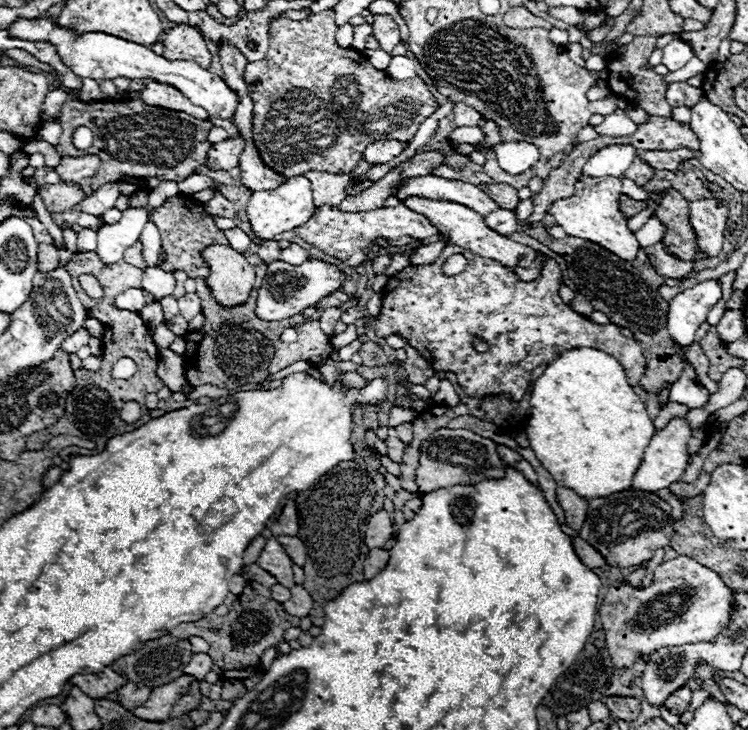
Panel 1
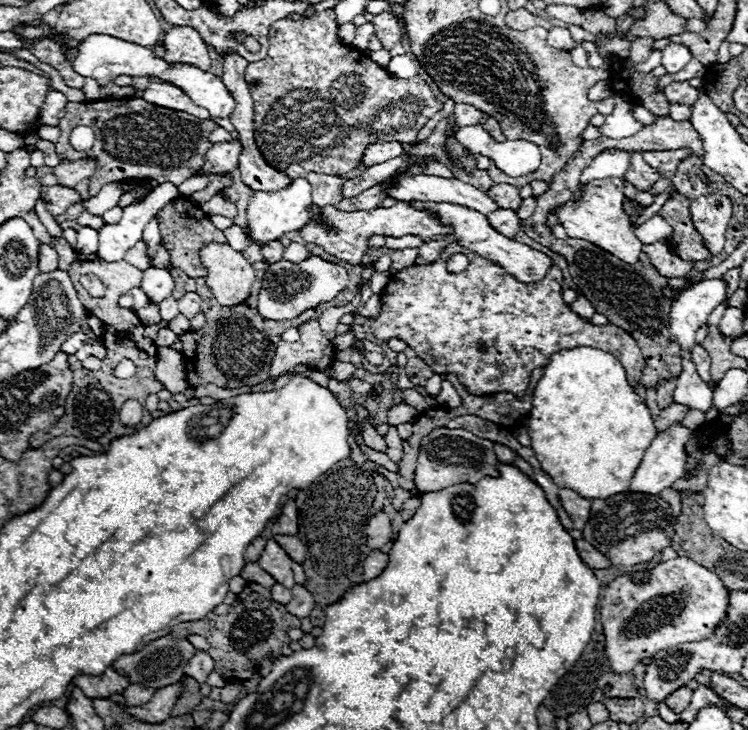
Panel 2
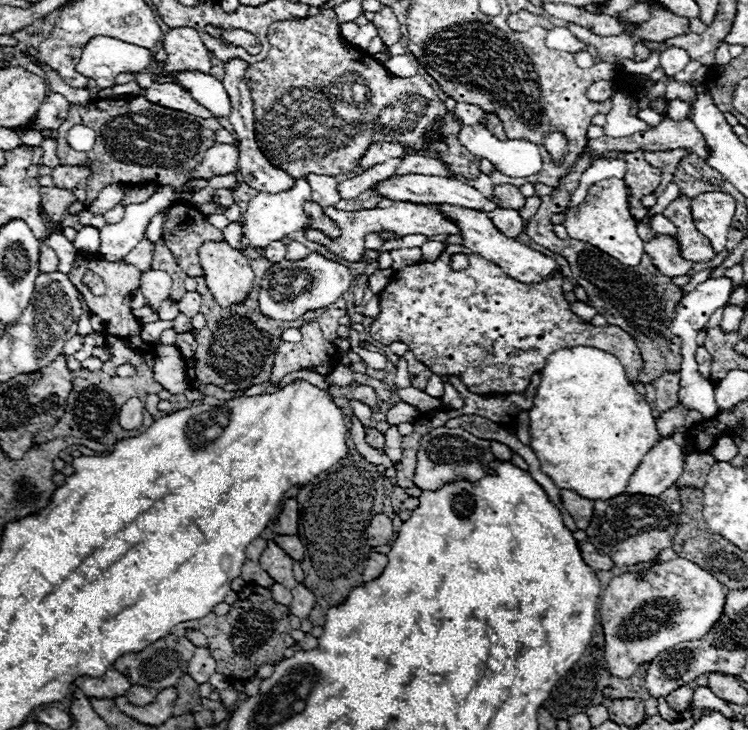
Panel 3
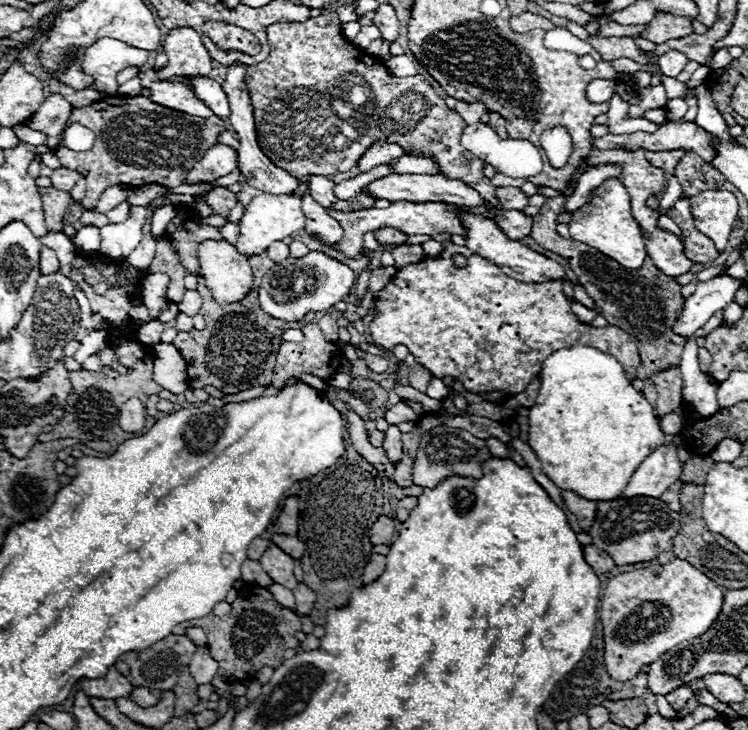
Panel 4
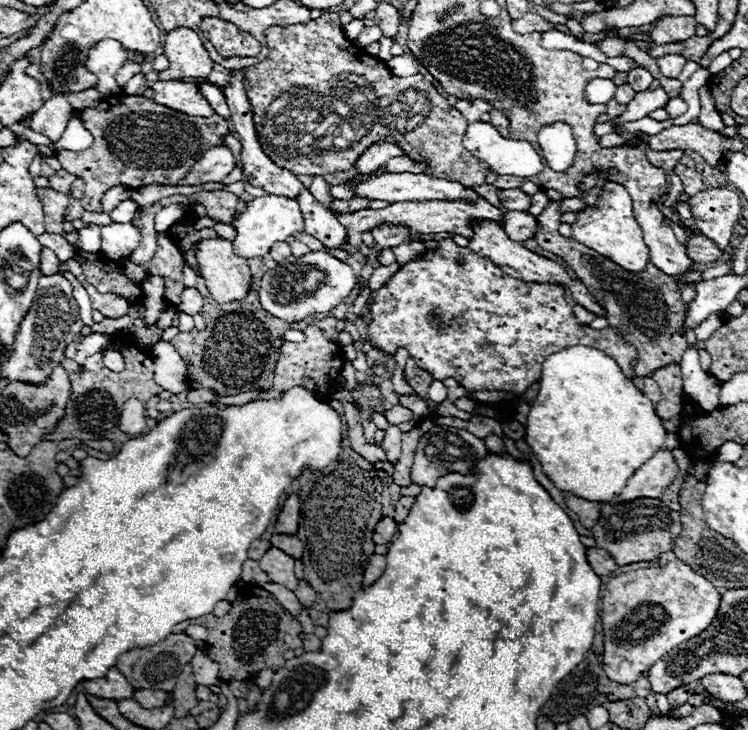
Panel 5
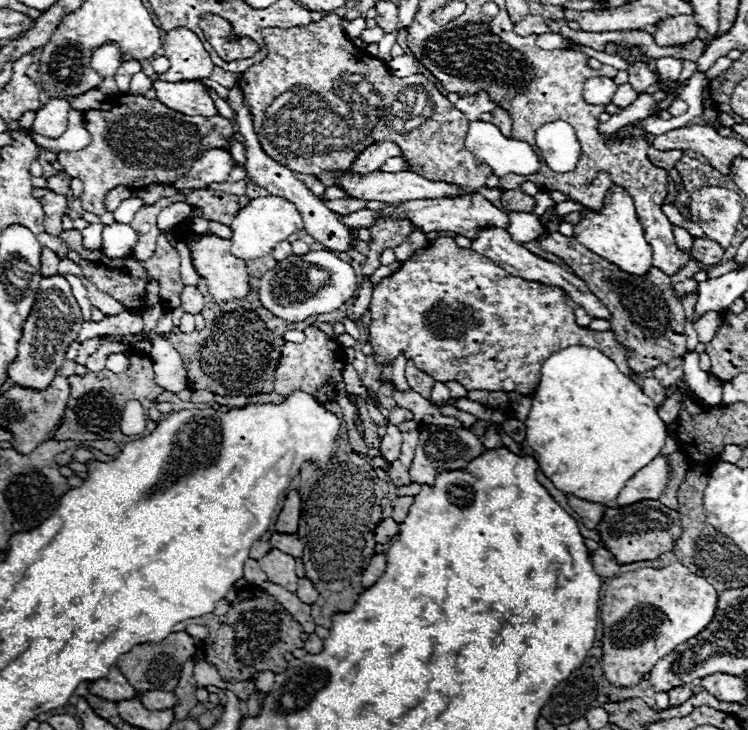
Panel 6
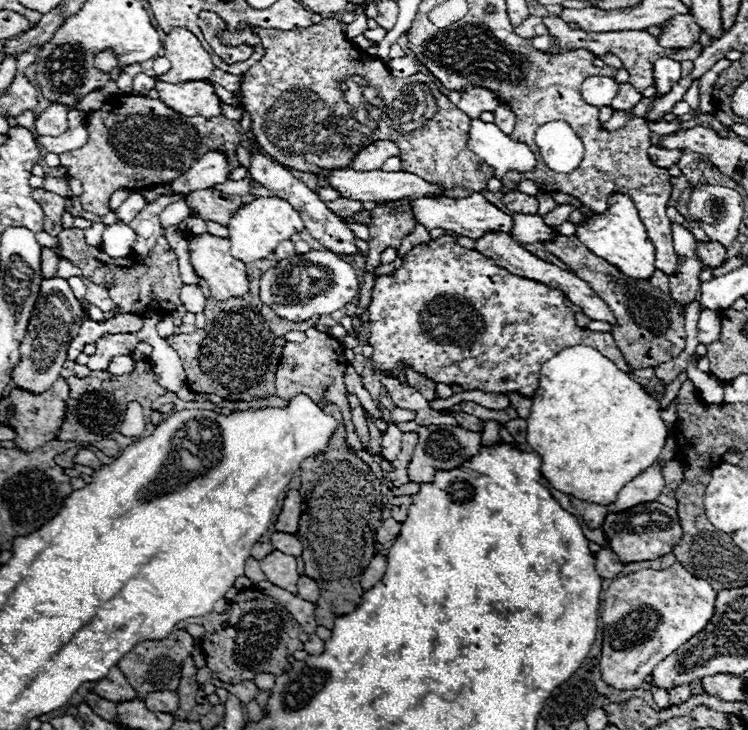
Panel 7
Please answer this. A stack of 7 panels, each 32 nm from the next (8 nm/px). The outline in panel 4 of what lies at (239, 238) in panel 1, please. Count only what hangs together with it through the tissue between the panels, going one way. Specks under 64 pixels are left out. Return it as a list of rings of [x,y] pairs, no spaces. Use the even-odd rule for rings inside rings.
[[[226,222],[224,226],[218,228],[218,232],[222,234],[224,240],[228,240],[230,244],[236,244],[236,240],[238,240],[238,226],[234,222]]]

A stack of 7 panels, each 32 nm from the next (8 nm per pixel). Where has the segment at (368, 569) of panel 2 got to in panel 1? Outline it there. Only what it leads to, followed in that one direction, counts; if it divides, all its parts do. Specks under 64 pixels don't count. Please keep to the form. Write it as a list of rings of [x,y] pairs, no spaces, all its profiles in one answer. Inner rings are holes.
[[[378,548],[378,550],[370,550],[368,558],[366,558],[366,564],[364,564],[364,578],[370,580],[374,578],[376,574],[382,572],[382,568],[388,564],[388,552]]]

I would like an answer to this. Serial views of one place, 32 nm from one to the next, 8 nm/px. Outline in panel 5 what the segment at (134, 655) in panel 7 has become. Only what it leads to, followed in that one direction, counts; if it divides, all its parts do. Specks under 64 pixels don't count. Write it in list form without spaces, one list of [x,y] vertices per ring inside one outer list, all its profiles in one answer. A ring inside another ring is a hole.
[[[170,634],[166,640],[160,640],[154,646],[134,648],[134,650],[122,654],[118,658],[116,668],[128,678],[128,682],[136,690],[146,688],[146,690],[172,692],[174,686],[176,686],[176,682],[178,682],[178,676],[180,676],[184,664],[192,660],[194,652],[196,652],[196,644],[194,644],[194,640],[188,634]]]

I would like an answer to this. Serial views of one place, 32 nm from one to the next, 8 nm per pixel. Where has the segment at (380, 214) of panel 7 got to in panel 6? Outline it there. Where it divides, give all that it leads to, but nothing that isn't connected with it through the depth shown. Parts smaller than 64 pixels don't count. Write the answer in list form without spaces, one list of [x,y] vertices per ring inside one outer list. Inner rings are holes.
[[[380,218],[376,220],[374,226],[370,226],[370,236],[372,236],[372,242],[370,242],[370,254],[366,256],[366,264],[362,268],[362,274],[364,276],[370,276],[374,274],[374,270],[380,266],[378,258],[382,254],[384,248],[396,248],[402,244],[402,240],[414,230],[414,226],[410,224],[408,218]]]

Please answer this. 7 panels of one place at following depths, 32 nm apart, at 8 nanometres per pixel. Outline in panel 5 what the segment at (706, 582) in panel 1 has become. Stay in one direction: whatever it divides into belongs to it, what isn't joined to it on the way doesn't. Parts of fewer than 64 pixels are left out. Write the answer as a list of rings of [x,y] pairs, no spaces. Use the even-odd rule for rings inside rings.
[[[680,560],[666,564],[664,568],[642,568],[614,576],[604,590],[600,602],[600,620],[604,626],[604,672],[608,680],[618,684],[632,684],[642,674],[646,674],[654,662],[668,654],[674,646],[682,644],[704,632],[706,626],[714,620],[720,606],[720,592],[700,574],[692,572]]]

